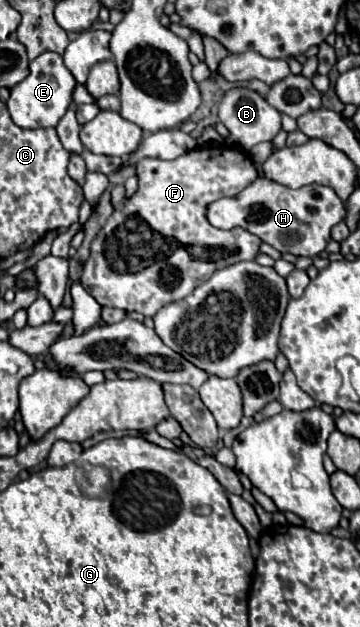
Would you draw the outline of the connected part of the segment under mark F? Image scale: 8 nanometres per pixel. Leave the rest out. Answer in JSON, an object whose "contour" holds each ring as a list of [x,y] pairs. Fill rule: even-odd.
{"contour":[[[210,146],[210,148],[194,148],[176,160],[158,160],[158,158],[142,158],[136,164],[138,190],[124,202],[120,210],[116,210],[108,222],[100,228],[96,238],[90,244],[90,256],[82,270],[82,286],[94,296],[100,306],[112,306],[120,310],[136,310],[144,316],[154,316],[162,306],[182,300],[196,286],[206,282],[216,270],[226,268],[230,264],[242,260],[254,260],[262,240],[244,230],[220,230],[208,224],[206,206],[224,198],[238,196],[248,184],[258,178],[258,170],[250,156],[232,146]],[[150,256],[158,256],[150,264]],[[194,256],[216,256],[216,262],[208,262]]]}

